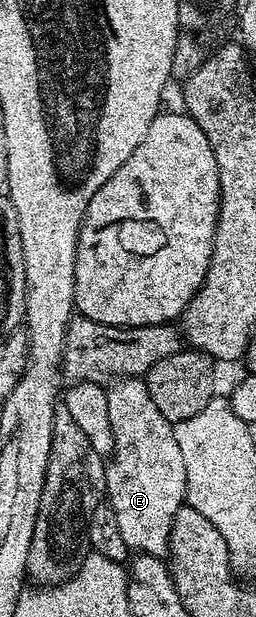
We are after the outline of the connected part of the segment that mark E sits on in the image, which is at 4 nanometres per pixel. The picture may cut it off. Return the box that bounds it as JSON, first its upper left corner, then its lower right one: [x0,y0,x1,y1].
[105,378,186,557]

